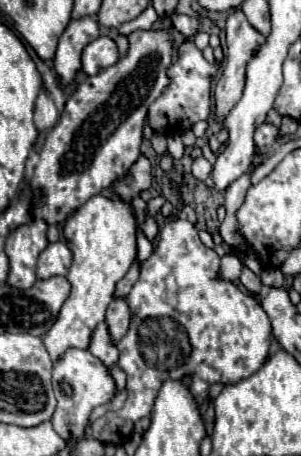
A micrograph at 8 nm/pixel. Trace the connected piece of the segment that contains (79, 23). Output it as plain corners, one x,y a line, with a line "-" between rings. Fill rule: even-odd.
91,17
71,19
65,33
59,37
57,53
53,59
53,67
63,83
69,83
73,75
81,69
81,51
87,43
99,37
99,25

